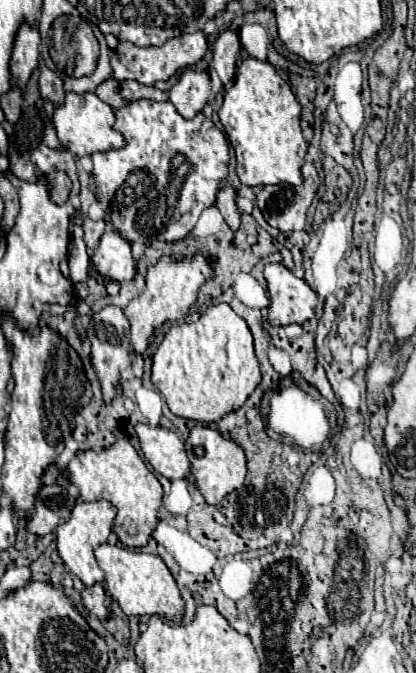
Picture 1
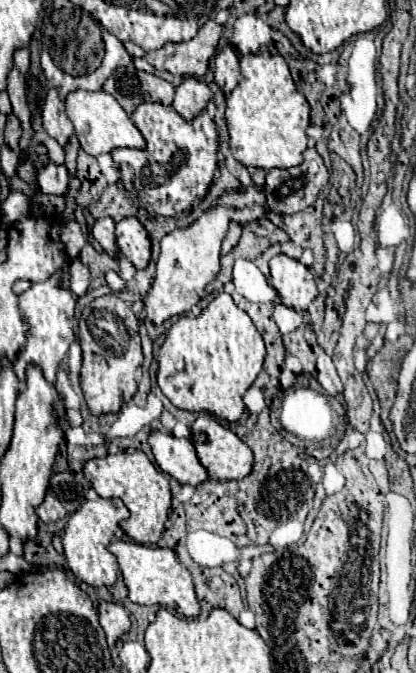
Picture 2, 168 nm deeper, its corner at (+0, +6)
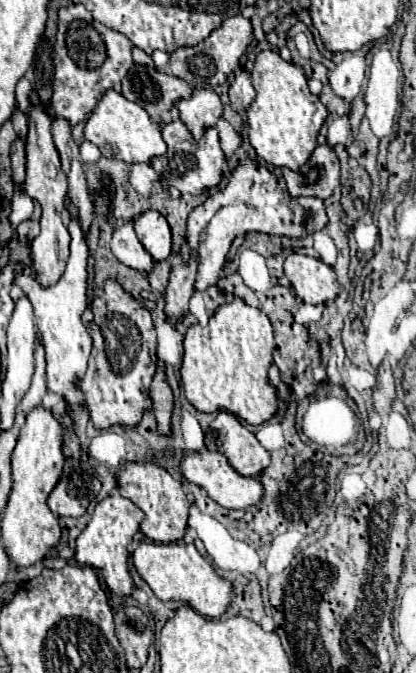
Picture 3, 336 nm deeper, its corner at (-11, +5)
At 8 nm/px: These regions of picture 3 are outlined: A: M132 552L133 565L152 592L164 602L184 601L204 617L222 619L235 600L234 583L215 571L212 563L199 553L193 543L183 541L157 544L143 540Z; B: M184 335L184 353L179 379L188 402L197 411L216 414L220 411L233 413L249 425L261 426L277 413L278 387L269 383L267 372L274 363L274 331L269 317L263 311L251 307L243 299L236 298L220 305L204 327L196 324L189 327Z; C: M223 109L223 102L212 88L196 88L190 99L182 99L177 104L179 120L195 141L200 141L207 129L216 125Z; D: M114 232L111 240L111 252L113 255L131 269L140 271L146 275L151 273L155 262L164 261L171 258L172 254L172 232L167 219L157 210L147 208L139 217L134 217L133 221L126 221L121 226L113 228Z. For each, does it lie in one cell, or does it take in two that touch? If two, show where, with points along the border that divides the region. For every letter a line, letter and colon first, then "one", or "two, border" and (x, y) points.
A: one
B: one
C: one
D: two, border (133, 221), (134, 231), (138, 240), (156, 261)

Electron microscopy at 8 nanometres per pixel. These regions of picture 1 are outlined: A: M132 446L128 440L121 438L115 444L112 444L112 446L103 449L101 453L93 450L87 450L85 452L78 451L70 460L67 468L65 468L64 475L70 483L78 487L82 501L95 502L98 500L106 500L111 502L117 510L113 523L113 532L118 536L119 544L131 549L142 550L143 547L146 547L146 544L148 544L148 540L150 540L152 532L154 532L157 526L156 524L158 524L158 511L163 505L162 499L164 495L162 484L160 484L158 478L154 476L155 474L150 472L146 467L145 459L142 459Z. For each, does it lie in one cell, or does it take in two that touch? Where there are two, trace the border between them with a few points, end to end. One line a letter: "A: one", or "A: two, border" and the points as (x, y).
A: one

